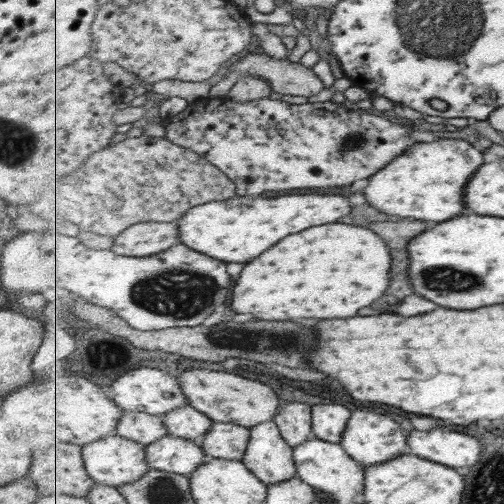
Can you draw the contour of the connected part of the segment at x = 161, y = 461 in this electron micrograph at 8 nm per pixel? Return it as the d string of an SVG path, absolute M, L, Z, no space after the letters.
M171 434L146 446L146 452L151 470L173 472L188 477L209 458L200 443Z

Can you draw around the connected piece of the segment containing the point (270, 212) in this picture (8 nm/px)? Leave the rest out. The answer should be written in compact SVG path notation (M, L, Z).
M289 194L278 197L249 197L235 196L229 200L211 201L191 208L187 214L178 220L181 224L181 242L189 244L189 248L197 248L197 252L205 252L217 260L223 262L251 262L257 256L261 256L265 250L269 250L273 244L283 240L289 234L307 230L311 226L321 226L321 224L331 224L337 222L339 218L351 214L351 206L347 204L345 196L333 196L333 194Z

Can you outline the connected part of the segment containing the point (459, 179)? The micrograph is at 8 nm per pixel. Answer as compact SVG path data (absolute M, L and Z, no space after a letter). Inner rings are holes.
M468 140L415 143L405 151L405 156L397 156L397 160L389 163L389 168L381 168L377 176L370 177L371 182L363 194L373 208L385 214L445 222L463 214L463 188L484 162L483 151L477 150Z

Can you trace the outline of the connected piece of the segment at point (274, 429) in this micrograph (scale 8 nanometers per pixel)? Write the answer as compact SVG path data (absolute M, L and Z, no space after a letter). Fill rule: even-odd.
M275 420L251 428L248 451L242 462L266 485L297 477L294 448L282 436Z

